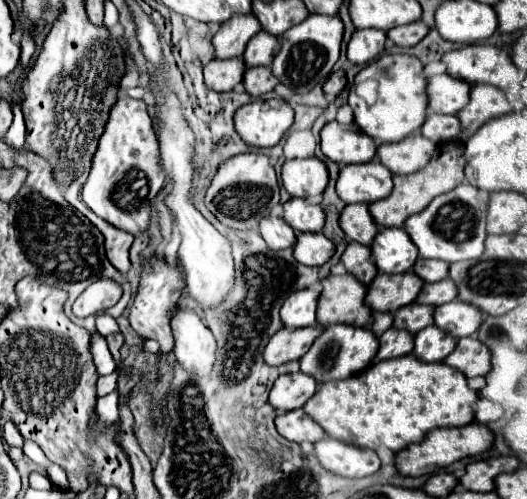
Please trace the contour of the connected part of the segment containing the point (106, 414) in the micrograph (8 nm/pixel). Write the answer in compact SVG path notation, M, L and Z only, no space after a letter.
M117 390L99 398L97 406L95 406L95 414L99 416L97 424L101 424L101 428L103 428L107 424L117 422L117 408L119 408L119 392Z

